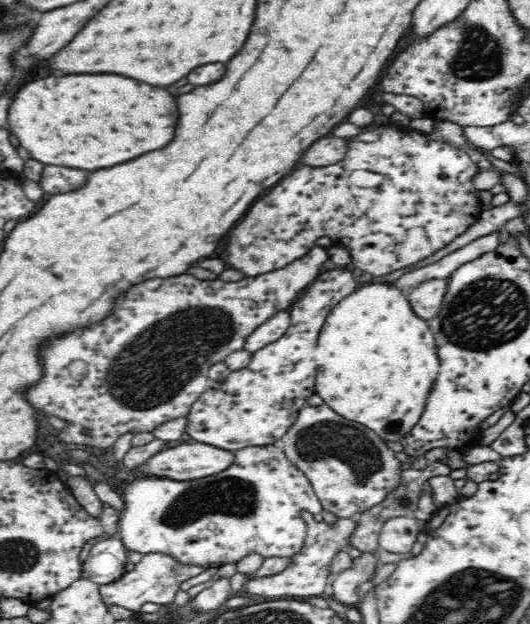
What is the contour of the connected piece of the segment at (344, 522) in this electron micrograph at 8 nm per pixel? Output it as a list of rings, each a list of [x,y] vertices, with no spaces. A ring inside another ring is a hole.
[[[307,517],[307,540],[299,554],[293,557],[293,564],[285,568],[281,574],[273,576],[247,577],[244,582],[245,594],[265,595],[268,600],[281,598],[307,599],[311,596],[325,596],[330,589],[332,577],[329,565],[336,550],[348,549],[347,537],[356,525],[356,519],[339,518],[337,527],[329,527],[326,523],[317,523],[312,517]]]

